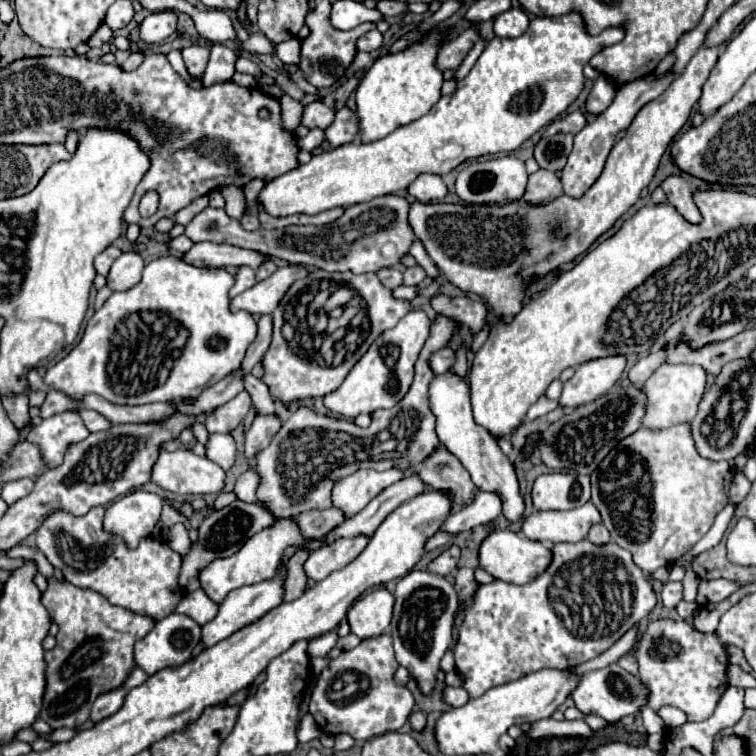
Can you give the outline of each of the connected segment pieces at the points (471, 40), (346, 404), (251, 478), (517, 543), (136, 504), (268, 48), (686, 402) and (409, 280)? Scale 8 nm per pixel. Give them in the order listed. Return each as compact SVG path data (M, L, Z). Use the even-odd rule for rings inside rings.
M469 28L465 32L461 32L457 38L453 40L447 40L441 48L439 48L439 54L437 54L437 68L441 72L445 70L457 70L459 64L465 60L465 56L469 54L469 50L473 48L473 44L481 38L479 30L475 28Z
M411 310L403 316L395 328L385 330L367 350L367 354L353 366L345 382L337 392L325 396L325 406L345 418L355 418L359 414L371 414L379 408L393 408L409 390L413 382L413 366L419 358L419 352L429 338L431 320L421 310Z
M247 470L245 474L239 476L239 480L237 480L237 484L235 484L235 494L237 494L241 500L249 500L251 504L257 502L259 506L263 506L263 502L259 502L259 498L257 498L257 488L259 488L259 484L261 484L259 474L257 474L255 470Z
M491 530L479 548L479 566L489 572L493 578L509 584L527 584L537 578L549 566L551 552L549 546L529 540L511 530Z
M137 490L115 500L103 518L103 530L121 536L127 548L137 548L141 538L151 536L151 530L161 516L161 498L151 492Z
M255 32L249 42L245 44L245 48L249 52L257 52L257 54L275 54L275 44L271 44L261 32Z
M661 364L643 386L645 394L649 396L649 412L645 414L643 426L669 428L693 420L693 416L697 414L697 404L705 392L705 386L707 386L707 372L701 366Z
M421 266L407 268L403 274L403 284L405 286L417 286L419 282L423 282L423 278L425 278L425 270Z

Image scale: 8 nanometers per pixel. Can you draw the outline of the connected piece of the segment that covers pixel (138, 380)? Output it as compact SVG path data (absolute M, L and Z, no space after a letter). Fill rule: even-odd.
M175 254L149 262L143 280L137 286L125 292L113 292L89 318L81 342L45 372L43 382L75 400L97 394L119 406L199 396L207 386L213 386L241 366L241 360L257 334L257 324L249 312L239 310L233 314L229 310L229 288L233 284L235 278L225 268L195 268Z

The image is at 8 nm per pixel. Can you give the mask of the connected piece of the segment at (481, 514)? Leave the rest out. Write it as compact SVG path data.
M477 492L475 498L463 506L459 512L453 512L445 518L441 532L457 536L459 532L471 530L479 524L489 524L501 514L501 498L491 492Z

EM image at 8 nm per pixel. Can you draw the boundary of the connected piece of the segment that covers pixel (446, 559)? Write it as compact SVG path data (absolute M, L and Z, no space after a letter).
M449 546L447 550L443 550L443 552L427 566L427 570L433 572L433 574L439 574L439 576L447 576L447 574L451 574L451 572L457 568L459 556L461 556L459 548L457 548L457 546Z

